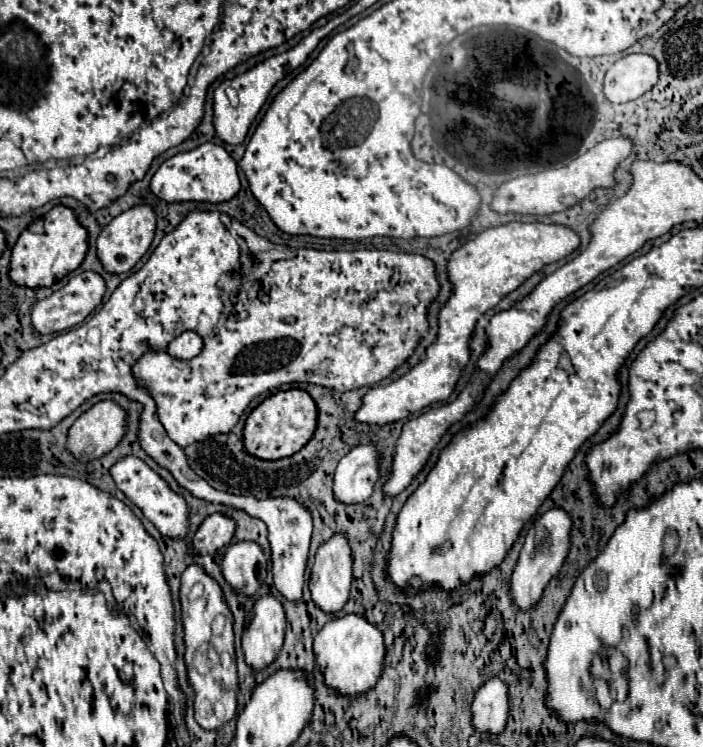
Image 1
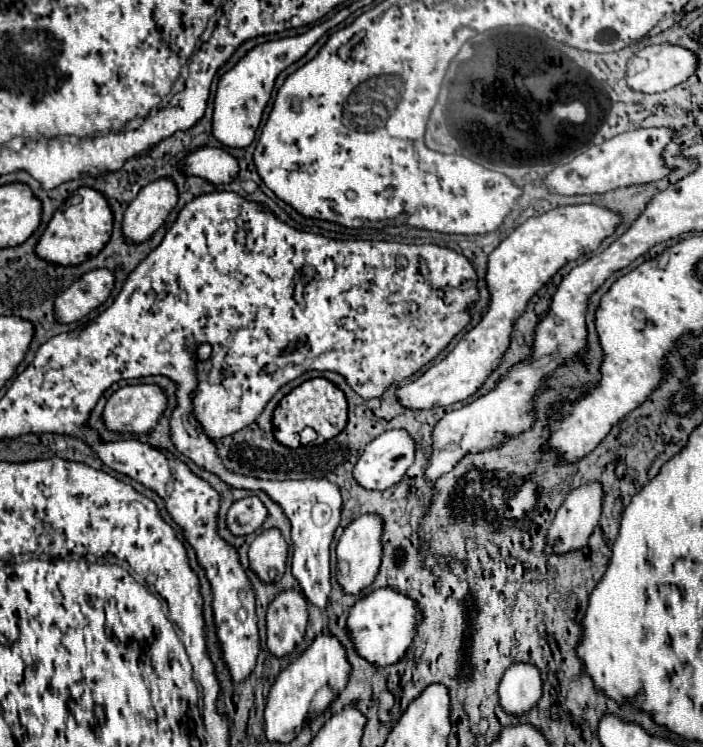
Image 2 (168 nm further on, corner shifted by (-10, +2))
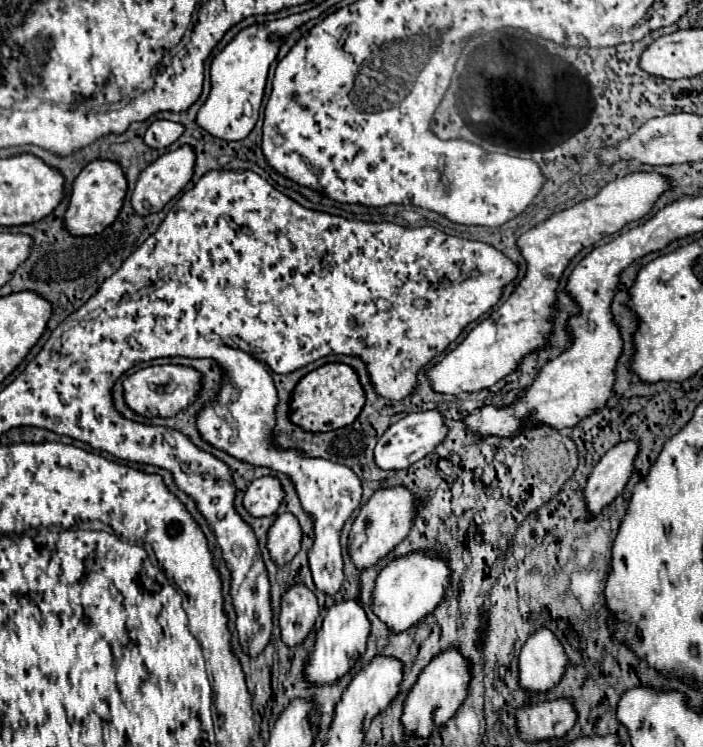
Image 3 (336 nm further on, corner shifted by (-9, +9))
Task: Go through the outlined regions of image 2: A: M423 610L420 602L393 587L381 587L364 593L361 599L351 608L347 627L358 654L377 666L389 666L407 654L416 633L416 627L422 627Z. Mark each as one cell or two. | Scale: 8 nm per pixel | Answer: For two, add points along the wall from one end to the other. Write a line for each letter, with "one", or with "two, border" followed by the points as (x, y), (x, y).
A: one

